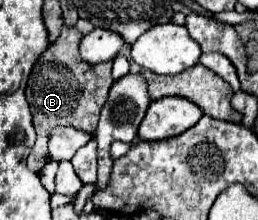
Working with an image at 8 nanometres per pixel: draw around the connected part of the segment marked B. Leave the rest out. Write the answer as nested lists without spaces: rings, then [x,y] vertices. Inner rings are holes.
[[[62,28],[58,40],[50,44],[46,54],[38,58],[32,68],[26,100],[30,104],[36,128],[36,144],[28,156],[28,168],[32,172],[40,172],[48,162],[48,136],[56,126],[74,126],[88,134],[94,134],[100,110],[108,98],[108,90],[114,82],[112,78],[112,62],[108,64],[86,64],[78,54],[78,42],[82,34],[76,28]]]

